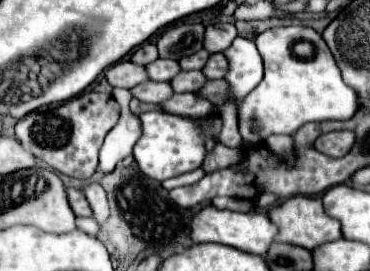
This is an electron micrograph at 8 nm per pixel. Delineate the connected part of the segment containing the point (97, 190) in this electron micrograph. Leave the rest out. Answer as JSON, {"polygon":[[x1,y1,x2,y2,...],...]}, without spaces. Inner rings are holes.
{"polygon":[[89,184,85,190,85,196,93,208,93,214,97,216,97,222,103,224,109,218,109,200,107,200,107,192,103,190,101,184]]}

